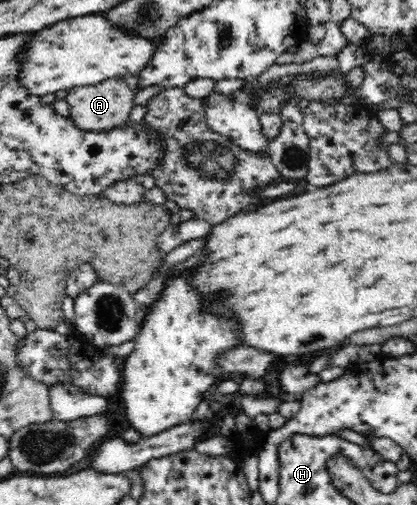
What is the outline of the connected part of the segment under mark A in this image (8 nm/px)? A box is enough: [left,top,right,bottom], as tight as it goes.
[65,78,135,131]

